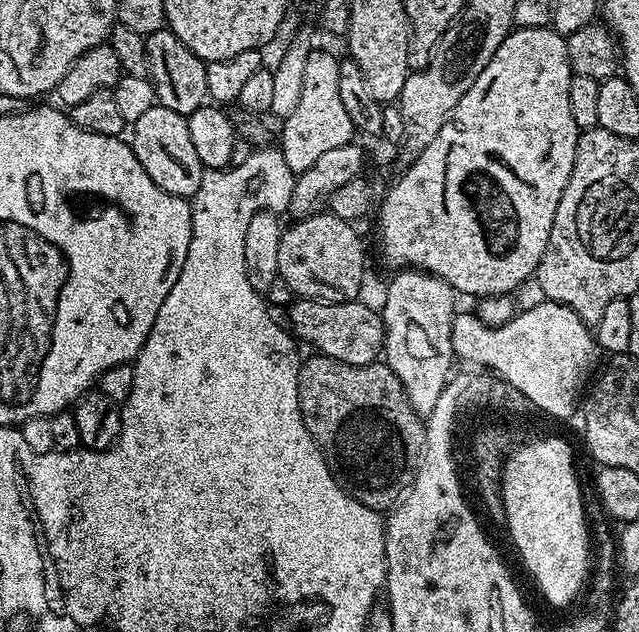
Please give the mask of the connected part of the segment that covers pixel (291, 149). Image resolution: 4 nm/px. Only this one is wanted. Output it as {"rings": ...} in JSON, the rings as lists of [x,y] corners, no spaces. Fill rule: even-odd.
{"rings":[[[314,49],[304,68],[300,101],[290,116],[284,119],[280,150],[288,169],[295,173],[307,171],[323,153],[329,153],[339,145],[351,142],[356,130],[339,94],[339,56],[329,55],[326,51]]]}

